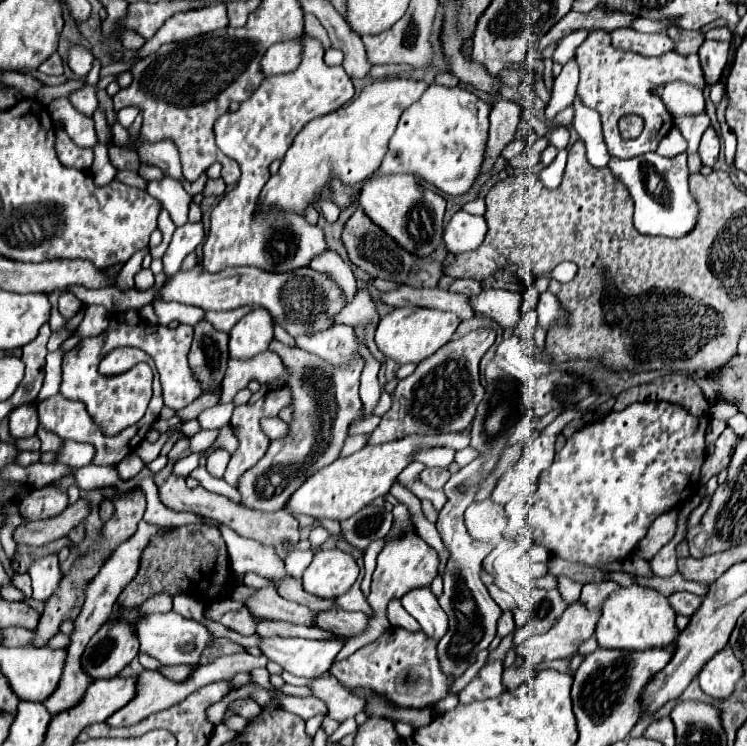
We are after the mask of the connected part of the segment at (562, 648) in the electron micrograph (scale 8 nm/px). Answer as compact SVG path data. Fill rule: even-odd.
M575 601L575 603L571 603L567 607L567 611L563 613L563 617L559 619L559 623L551 631L547 631L545 635L535 635L535 637L523 641L521 645L515 647L515 653L523 661L527 661L529 665L539 665L543 661L555 661L555 659L567 659L567 657L571 657L571 655L577 653L577 649L579 649L579 645L583 641L587 641L589 637L595 635L595 623L597 623L597 619L599 619L599 609L589 611L579 601Z

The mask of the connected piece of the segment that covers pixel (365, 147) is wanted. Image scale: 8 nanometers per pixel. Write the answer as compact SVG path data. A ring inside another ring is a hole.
M393 77L393 79L383 79L383 81L373 81L367 83L363 87L363 91L359 93L359 97L355 101L351 101L349 105L339 107L333 113L327 113L315 121L311 121L293 141L293 145L289 147L289 151L285 153L283 161L281 161L281 169L271 175L271 179L267 181L267 185L261 191L259 203L267 205L267 207L281 207L283 211L295 211L295 213L305 213L305 207L319 195L321 189L325 189L325 185L331 181L331 175L337 175L343 183L353 185L357 181L363 181L365 177L369 177L383 161L385 153L387 153L387 143L399 123L401 113L415 103L427 89L429 85L425 81L415 81L415 79L405 79L405 77Z

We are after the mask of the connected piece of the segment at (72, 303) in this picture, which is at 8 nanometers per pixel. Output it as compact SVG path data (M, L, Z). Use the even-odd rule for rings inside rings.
M61 293L59 295L59 307L57 309L65 317L65 321L69 321L81 309L81 301L73 293Z

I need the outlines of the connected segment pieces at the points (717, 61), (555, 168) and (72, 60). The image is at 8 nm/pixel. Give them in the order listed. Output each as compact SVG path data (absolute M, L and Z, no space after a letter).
M705 41L699 49L699 59L701 59L701 69L705 75L707 85L715 85L727 65L727 55L729 55L729 45L721 41Z
M567 149L559 151L559 155L555 157L555 161L539 173L539 179L541 179L541 183L547 189L557 189L561 185L563 171L565 171L565 161L567 161Z
M71 45L67 55L67 65L77 77L87 77L87 73L93 69L93 55L81 45Z

